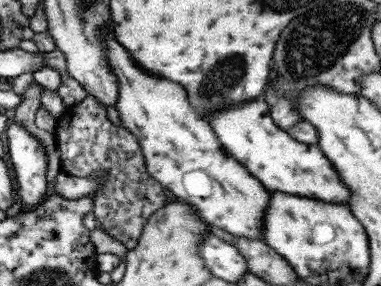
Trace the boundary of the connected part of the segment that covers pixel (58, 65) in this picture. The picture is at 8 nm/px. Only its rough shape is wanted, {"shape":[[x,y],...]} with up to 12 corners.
{"shape":[[44,53],[62,85],[56,89],[66,107],[82,103],[88,93],[70,77],[66,53]]}

